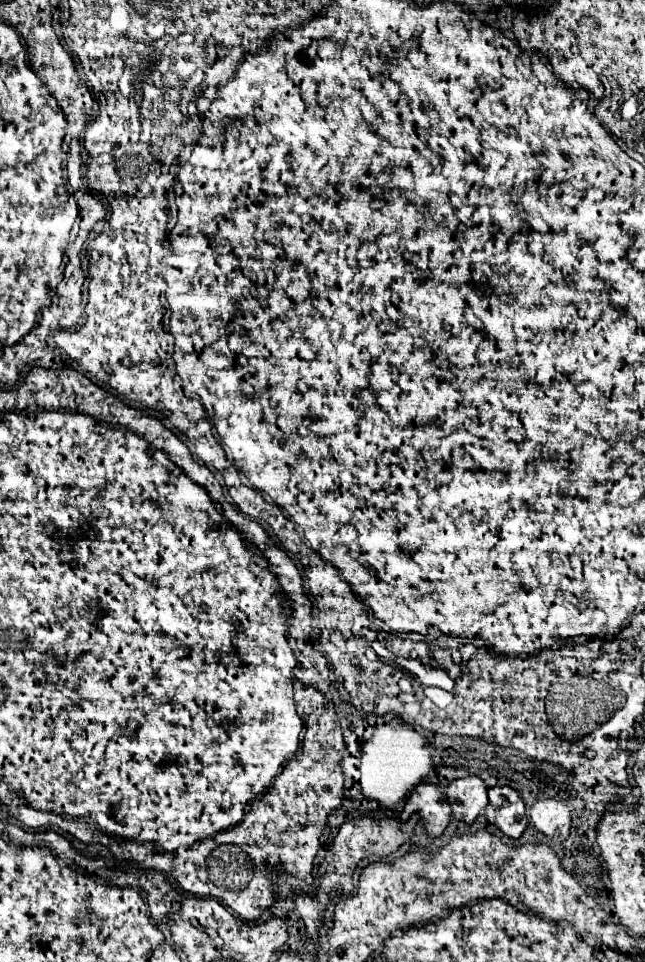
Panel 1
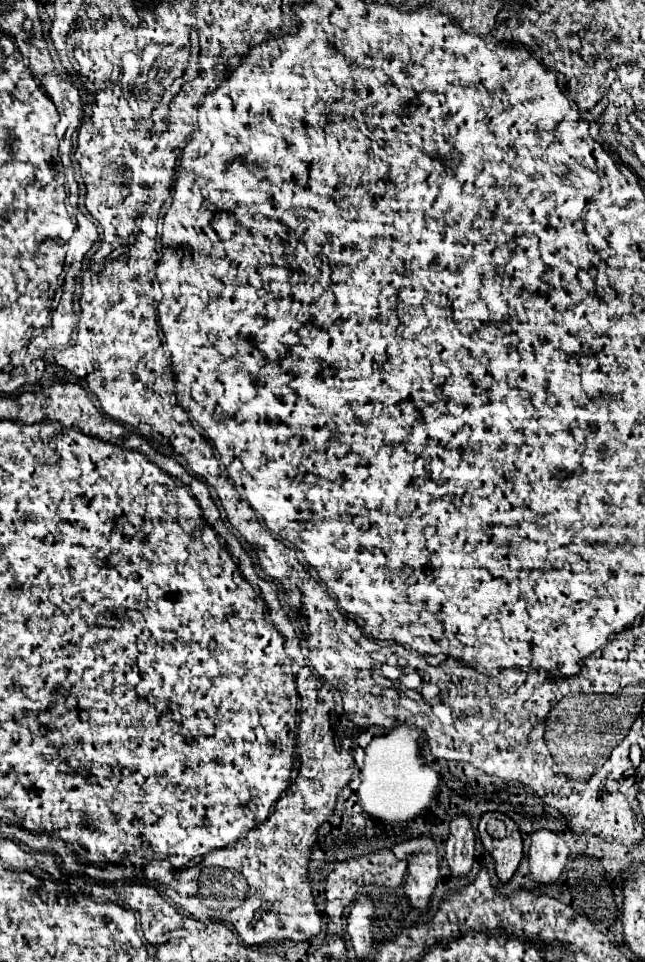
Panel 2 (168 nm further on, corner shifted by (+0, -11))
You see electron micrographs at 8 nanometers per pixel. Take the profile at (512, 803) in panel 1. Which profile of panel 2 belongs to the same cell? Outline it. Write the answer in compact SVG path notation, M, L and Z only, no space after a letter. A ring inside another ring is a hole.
M486 813L482 815L480 819L480 825L478 825L478 831L480 831L480 841L486 849L486 853L494 859L494 867L496 867L496 875L502 883L508 883L510 877L514 875L514 871L518 869L520 865L520 859L522 859L522 837L520 837L520 831L518 831L518 825L508 819L506 815L500 815L500 813ZM488 819L502 819L504 825L506 825L506 837L496 841L494 837L488 835L486 831L486 823Z

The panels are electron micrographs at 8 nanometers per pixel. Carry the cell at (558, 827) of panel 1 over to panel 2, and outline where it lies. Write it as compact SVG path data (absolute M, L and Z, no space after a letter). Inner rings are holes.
M546 829L532 833L530 839L530 879L536 887L554 885L568 861L568 843L558 833Z

